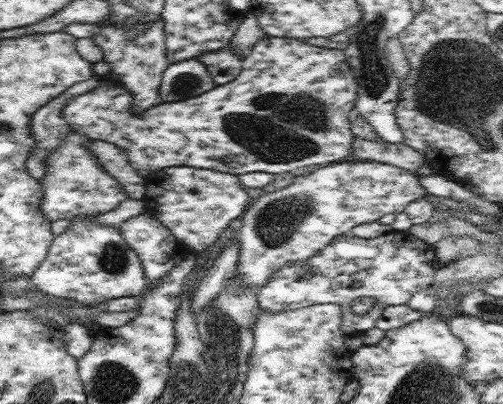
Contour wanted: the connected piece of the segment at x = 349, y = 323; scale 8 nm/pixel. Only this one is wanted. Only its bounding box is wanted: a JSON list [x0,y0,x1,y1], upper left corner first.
[257,230,442,336]

